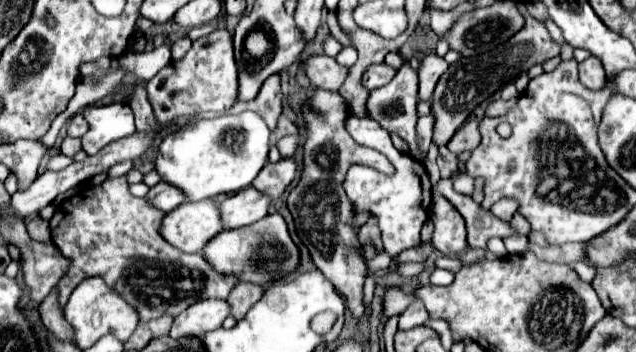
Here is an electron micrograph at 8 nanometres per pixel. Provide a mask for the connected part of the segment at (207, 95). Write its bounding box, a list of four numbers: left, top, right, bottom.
[148,28,238,130]

